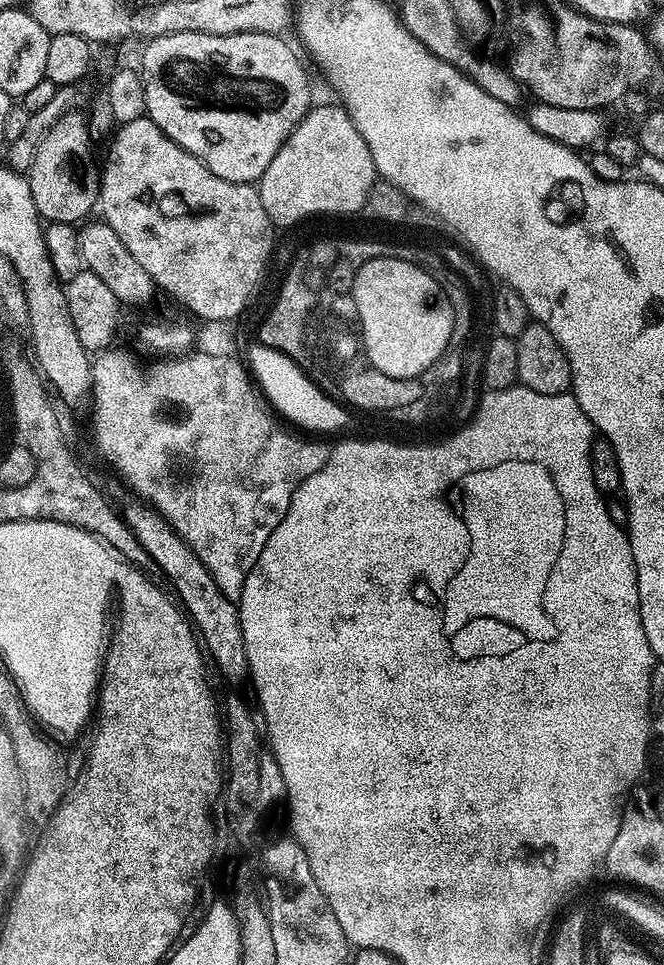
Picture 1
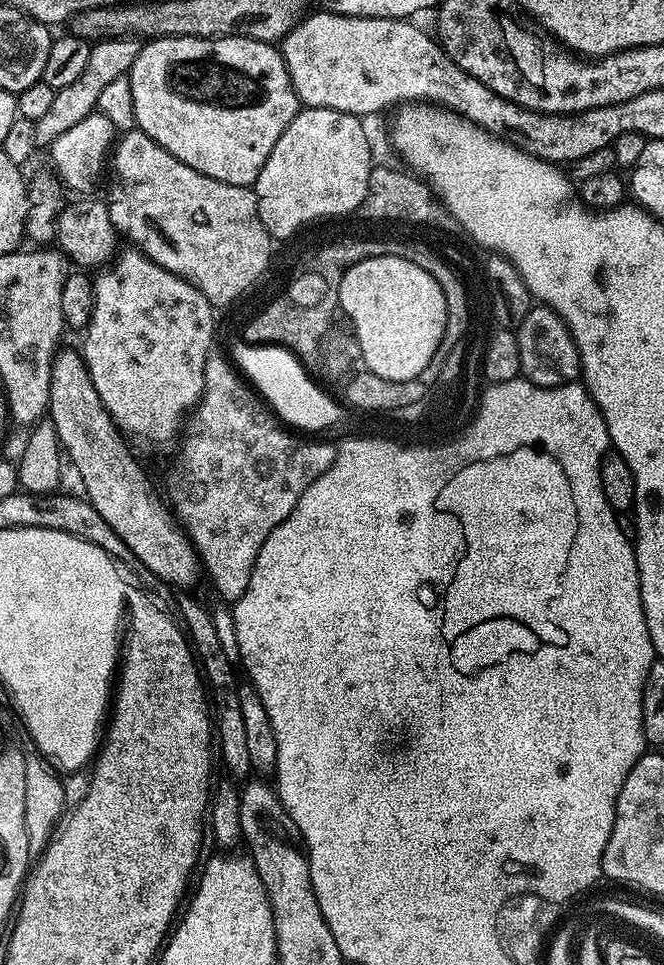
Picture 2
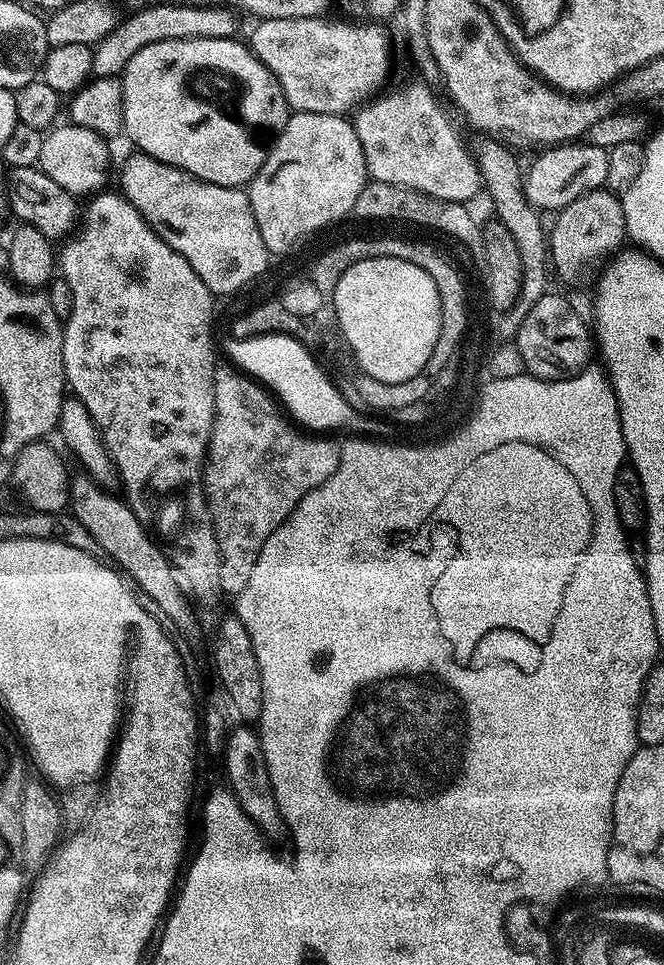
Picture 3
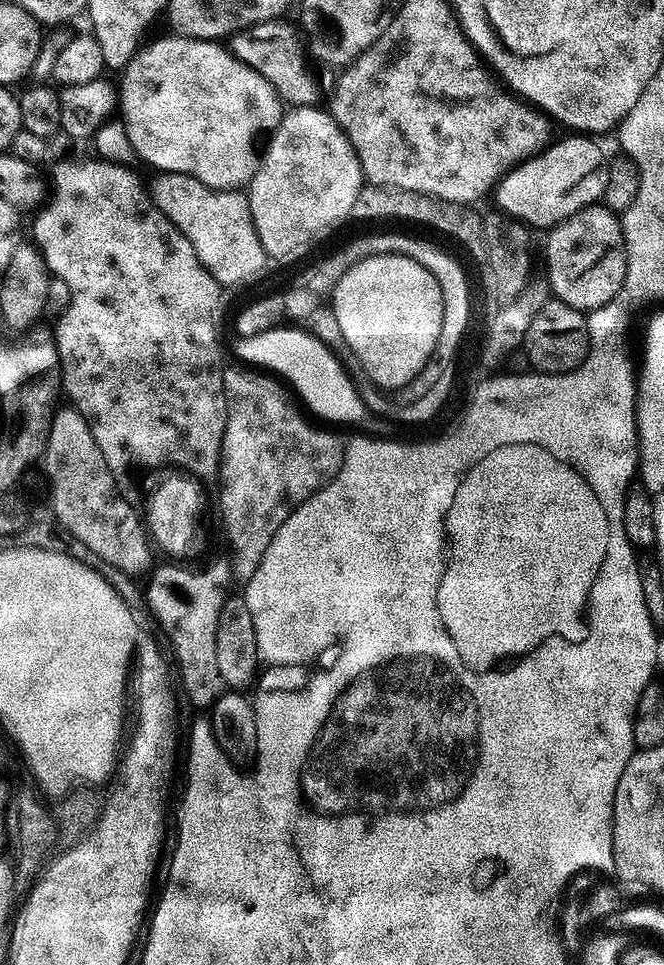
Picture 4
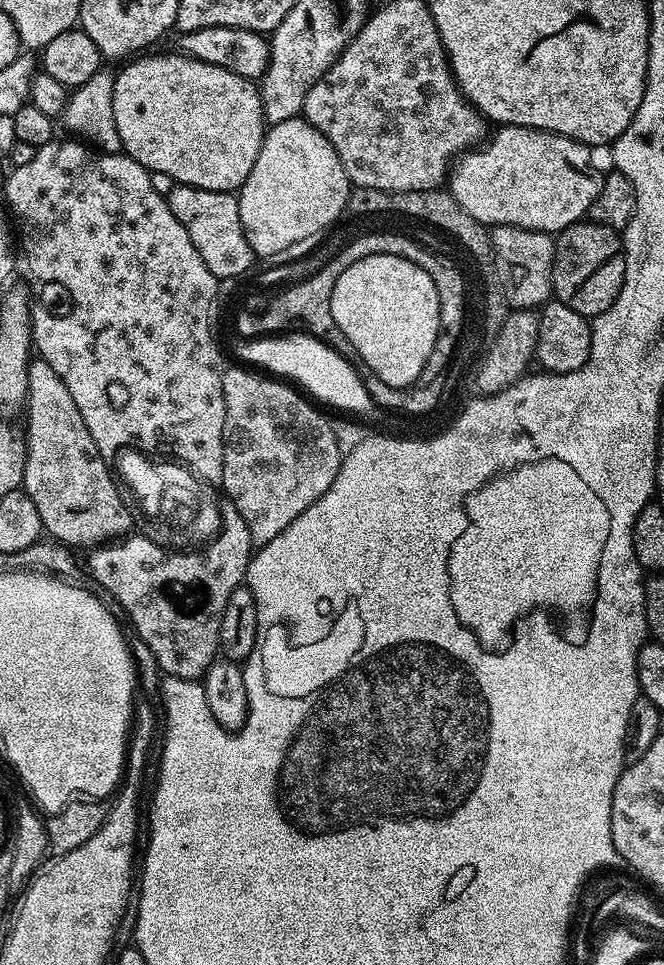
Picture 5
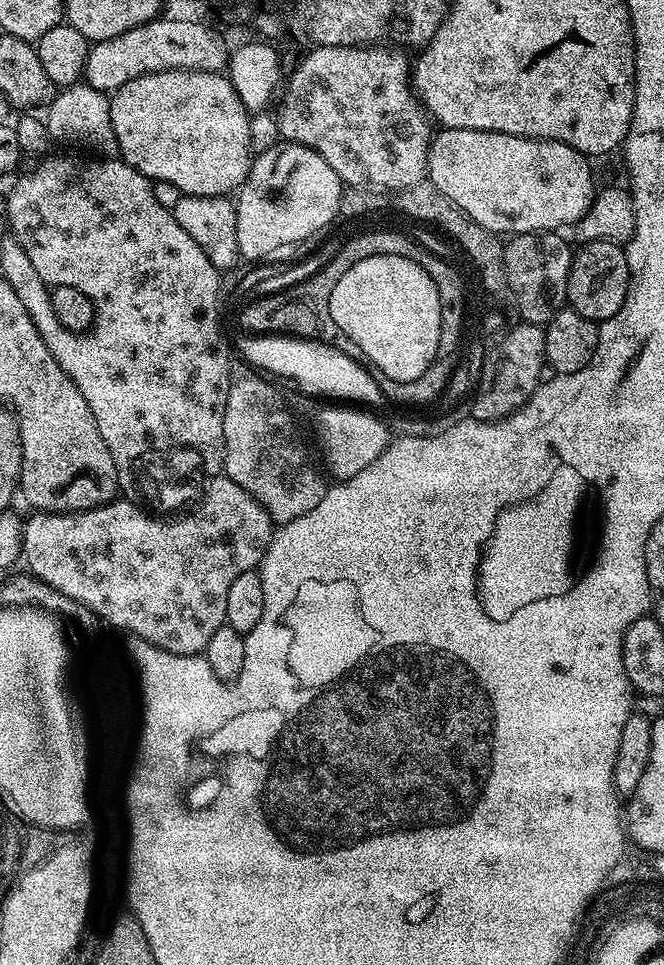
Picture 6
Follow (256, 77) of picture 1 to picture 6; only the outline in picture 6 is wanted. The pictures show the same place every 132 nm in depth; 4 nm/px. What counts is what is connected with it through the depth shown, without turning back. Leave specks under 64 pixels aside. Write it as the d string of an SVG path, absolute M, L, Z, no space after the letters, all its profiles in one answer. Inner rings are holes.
M155 72L149 76L134 78L130 82L126 82L122 87L116 89L111 97L111 102L112 125L114 126L114 134L118 138L119 155L125 164L137 168L149 180L153 182L161 180L164 184L173 184L178 190L177 193L186 196L228 196L235 193L247 178L248 169L252 167L254 159L251 148L250 113L244 107L244 103L240 101L240 96L236 93L236 88L227 75L219 72Z

